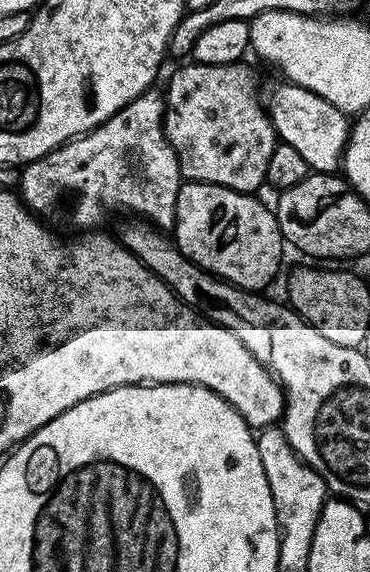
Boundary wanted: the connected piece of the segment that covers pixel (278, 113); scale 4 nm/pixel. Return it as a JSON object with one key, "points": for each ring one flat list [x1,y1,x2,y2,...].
{"points":[[292,82,281,85,267,96,267,111,277,131,278,141,292,146,307,162,313,172,336,173,342,167,345,147,349,141,351,120,346,113,339,111,327,98,319,98,311,90,301,88]]}

